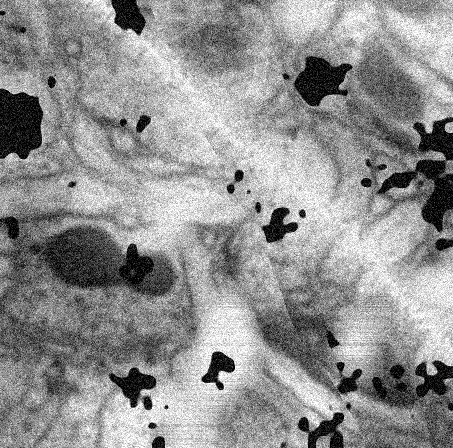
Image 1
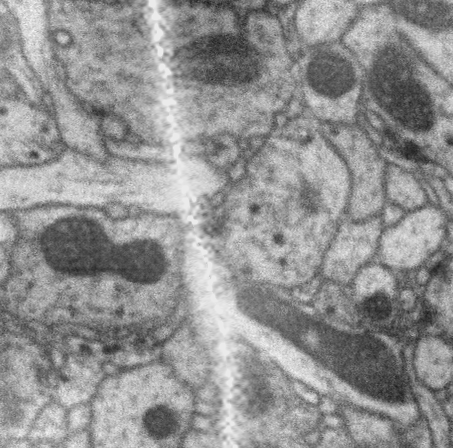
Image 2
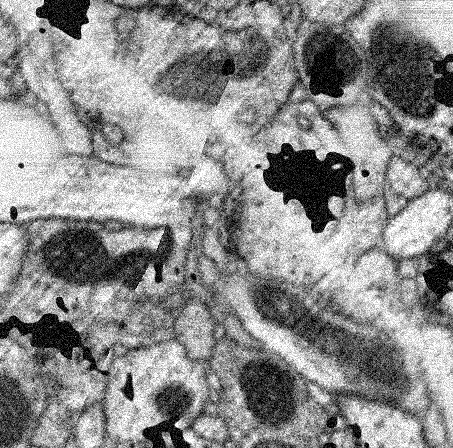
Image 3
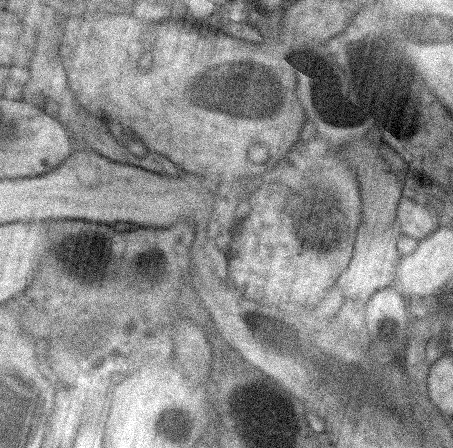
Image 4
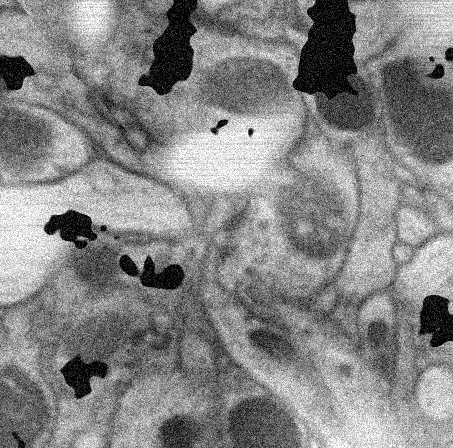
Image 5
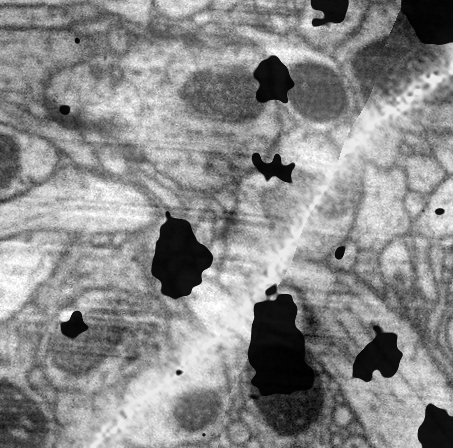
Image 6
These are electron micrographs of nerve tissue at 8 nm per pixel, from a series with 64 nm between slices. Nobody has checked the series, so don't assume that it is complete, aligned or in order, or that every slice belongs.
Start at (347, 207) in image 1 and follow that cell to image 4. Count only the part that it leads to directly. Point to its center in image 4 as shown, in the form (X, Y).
(382, 191)

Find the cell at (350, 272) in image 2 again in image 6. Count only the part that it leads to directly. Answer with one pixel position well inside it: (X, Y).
(382, 218)

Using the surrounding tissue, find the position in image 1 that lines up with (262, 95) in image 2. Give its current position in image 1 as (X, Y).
(252, 85)

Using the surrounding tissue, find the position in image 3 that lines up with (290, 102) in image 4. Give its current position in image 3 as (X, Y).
(281, 61)

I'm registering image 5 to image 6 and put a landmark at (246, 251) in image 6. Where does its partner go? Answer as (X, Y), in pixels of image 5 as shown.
(251, 245)

